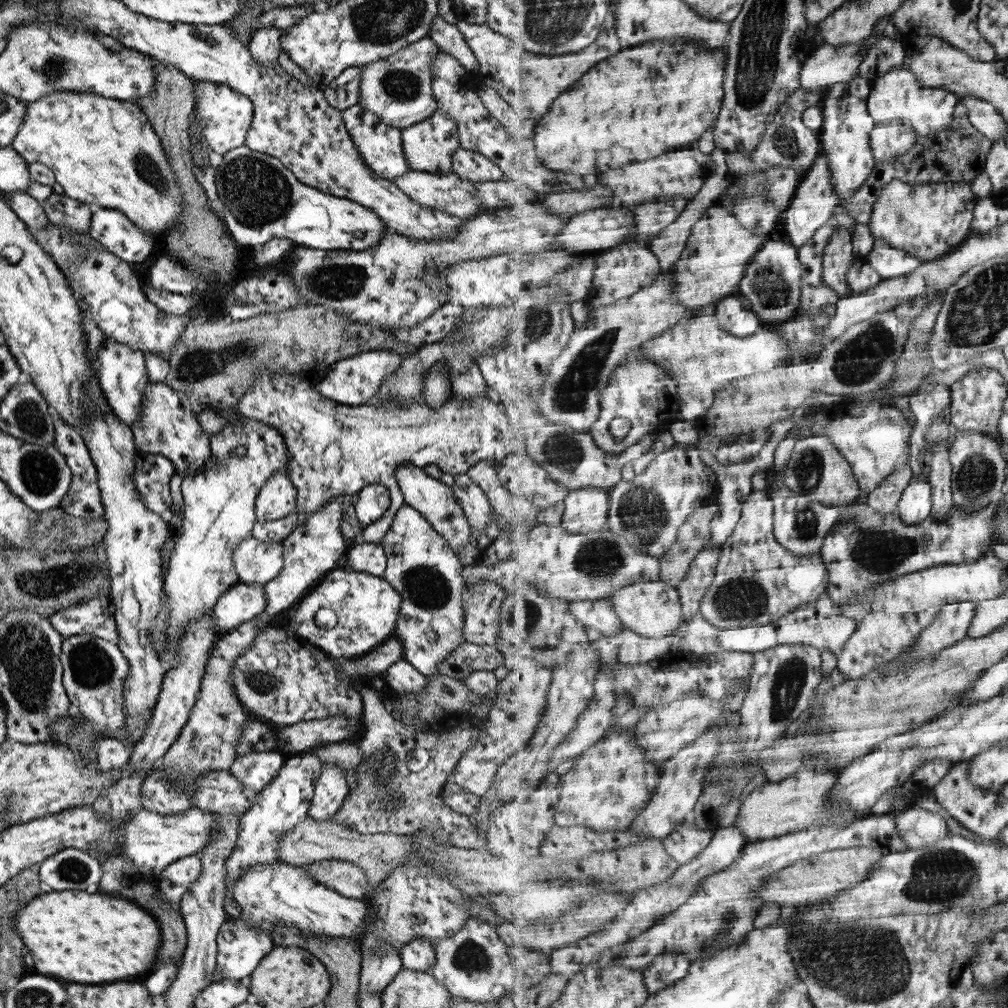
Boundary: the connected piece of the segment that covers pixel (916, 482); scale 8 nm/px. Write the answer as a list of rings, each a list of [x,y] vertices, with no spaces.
[[[914,476],[898,504],[898,516],[905,524],[921,524],[932,514],[934,499],[929,476]]]

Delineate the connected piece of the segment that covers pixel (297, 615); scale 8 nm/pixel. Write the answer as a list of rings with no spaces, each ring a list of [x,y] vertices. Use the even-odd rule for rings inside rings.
[[[333,569],[324,575],[297,603],[295,612],[293,612],[293,620],[290,623],[293,633],[302,639],[307,639],[325,655],[338,660],[354,659],[373,651],[393,636],[400,607],[401,598],[399,598],[399,594],[382,577],[361,571]],[[325,608],[332,610],[337,617],[337,624],[331,626],[331,628],[327,628],[327,626],[315,626],[315,613],[317,610]]]

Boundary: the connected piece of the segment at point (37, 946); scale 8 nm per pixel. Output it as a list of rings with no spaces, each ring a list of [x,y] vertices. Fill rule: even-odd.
[[[60,890],[39,893],[27,901],[14,918],[14,931],[33,956],[33,971],[51,978],[61,978],[81,984],[140,981],[149,974],[155,950],[159,946],[159,930],[151,916],[123,898],[109,898],[104,893],[87,894],[84,890]]]

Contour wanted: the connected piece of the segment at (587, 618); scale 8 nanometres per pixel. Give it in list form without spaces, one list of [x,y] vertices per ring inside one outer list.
[[[607,599],[569,602],[569,610],[579,624],[599,631],[602,636],[610,637],[625,630],[613,604]]]

